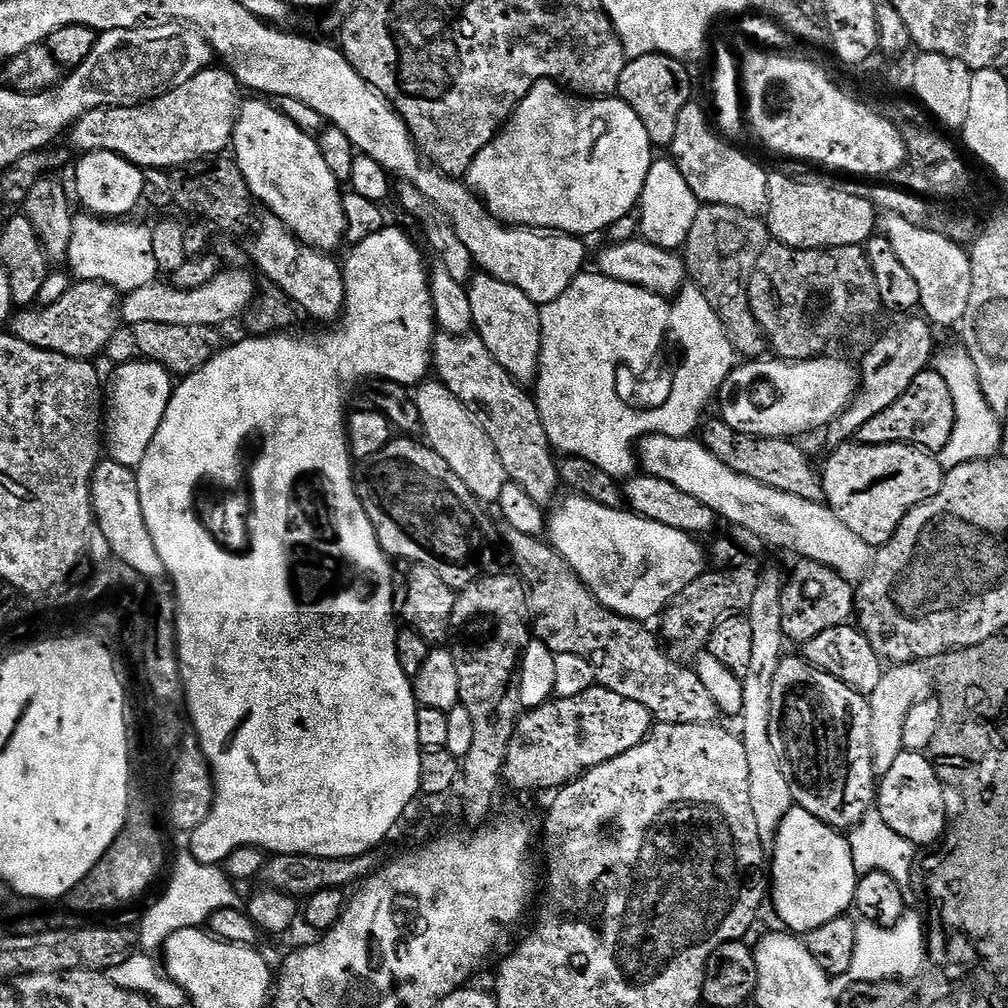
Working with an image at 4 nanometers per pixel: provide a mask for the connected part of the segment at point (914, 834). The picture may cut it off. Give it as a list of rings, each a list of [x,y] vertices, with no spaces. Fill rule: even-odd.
[[[901,750],[896,753],[894,762],[890,762],[890,770],[879,777],[874,808],[882,814],[890,830],[902,834],[902,838],[910,843],[917,846],[935,845],[945,835],[950,824],[944,797],[945,787],[935,763],[925,753]]]

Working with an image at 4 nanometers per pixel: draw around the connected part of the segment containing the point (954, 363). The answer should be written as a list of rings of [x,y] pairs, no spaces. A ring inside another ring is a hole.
[[[963,346],[948,348],[939,353],[935,361],[935,375],[946,382],[950,390],[950,398],[954,398],[954,430],[950,434],[950,442],[938,454],[944,469],[957,468],[966,462],[986,460],[997,455],[1000,448],[1001,419],[986,402],[986,394],[982,394],[982,386],[978,382],[978,374],[974,370],[974,362]]]

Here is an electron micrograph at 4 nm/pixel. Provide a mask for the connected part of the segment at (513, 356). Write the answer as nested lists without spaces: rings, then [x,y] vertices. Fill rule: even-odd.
[[[487,274],[473,275],[467,285],[468,297],[470,298],[470,314],[472,315],[472,327],[475,335],[486,342],[486,350],[494,354],[494,362],[502,366],[516,379],[521,386],[528,386],[535,381],[536,372],[540,369],[540,351],[542,350],[542,330],[540,329],[540,308],[518,286],[510,286],[510,282],[502,282],[498,278]]]

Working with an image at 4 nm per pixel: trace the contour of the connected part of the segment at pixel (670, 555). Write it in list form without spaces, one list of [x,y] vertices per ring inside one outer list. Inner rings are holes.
[[[568,494],[565,497],[547,517],[547,543],[571,566],[603,608],[609,608],[611,612],[616,612],[627,620],[655,621],[675,596],[682,594],[682,590],[686,590],[690,582],[704,575],[706,548],[703,543],[700,545],[696,541],[699,539],[693,533],[674,530],[674,526],[662,526],[662,522],[647,520],[631,510],[607,508],[598,502],[587,500],[585,496]]]

